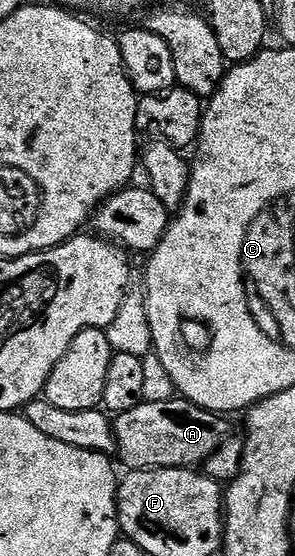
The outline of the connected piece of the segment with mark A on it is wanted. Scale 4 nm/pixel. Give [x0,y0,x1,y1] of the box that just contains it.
[113,398,232,470]

